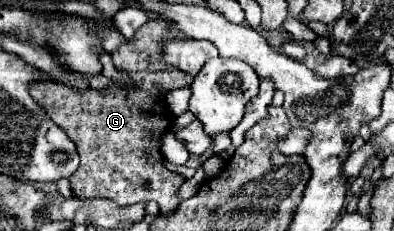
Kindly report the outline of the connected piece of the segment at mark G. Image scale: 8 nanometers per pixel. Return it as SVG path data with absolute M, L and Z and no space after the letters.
M154 16L136 30L132 40L124 40L112 52L118 72L132 80L130 88L118 80L110 80L112 84L104 90L76 90L74 86L52 80L30 84L30 94L38 106L68 132L78 148L80 168L70 178L70 188L76 198L106 198L118 206L154 200L162 214L180 204L176 192L184 178L164 166L160 150L162 136L172 128L172 114L168 114L164 94L190 86L192 76L164 62L164 44L172 40L170 24L172 22L166 16Z

